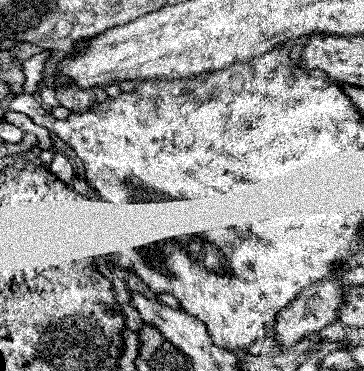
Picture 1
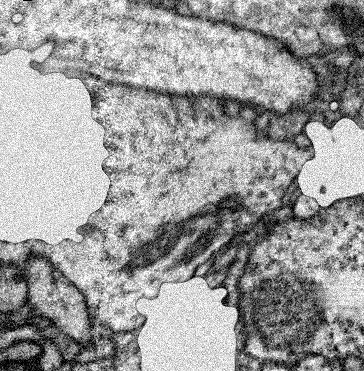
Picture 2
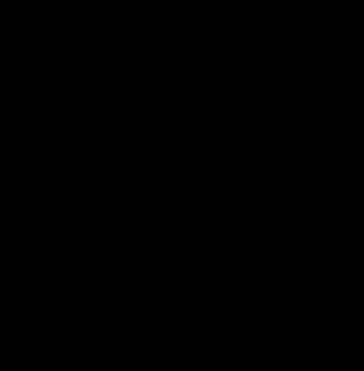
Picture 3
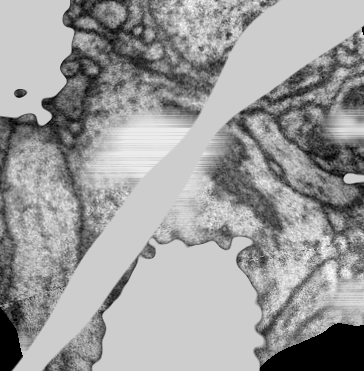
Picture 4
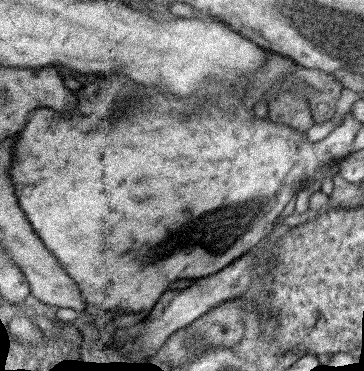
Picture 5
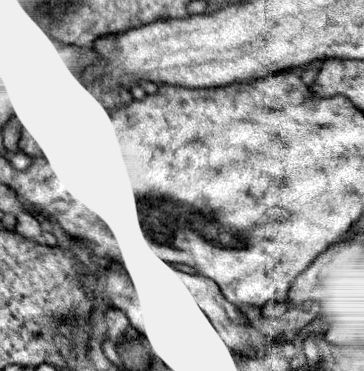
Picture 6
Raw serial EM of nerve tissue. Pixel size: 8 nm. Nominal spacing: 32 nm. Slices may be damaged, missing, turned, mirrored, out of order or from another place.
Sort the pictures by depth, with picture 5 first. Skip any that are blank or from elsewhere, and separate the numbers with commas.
5, 4, 6, 1, 2

